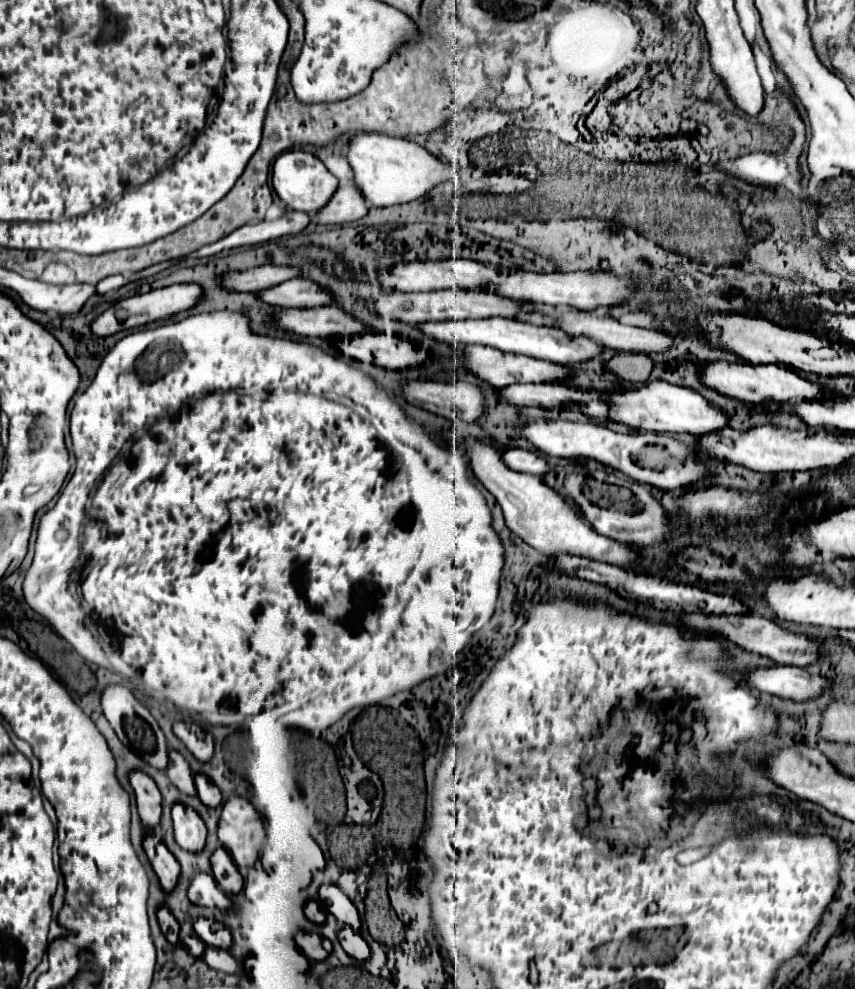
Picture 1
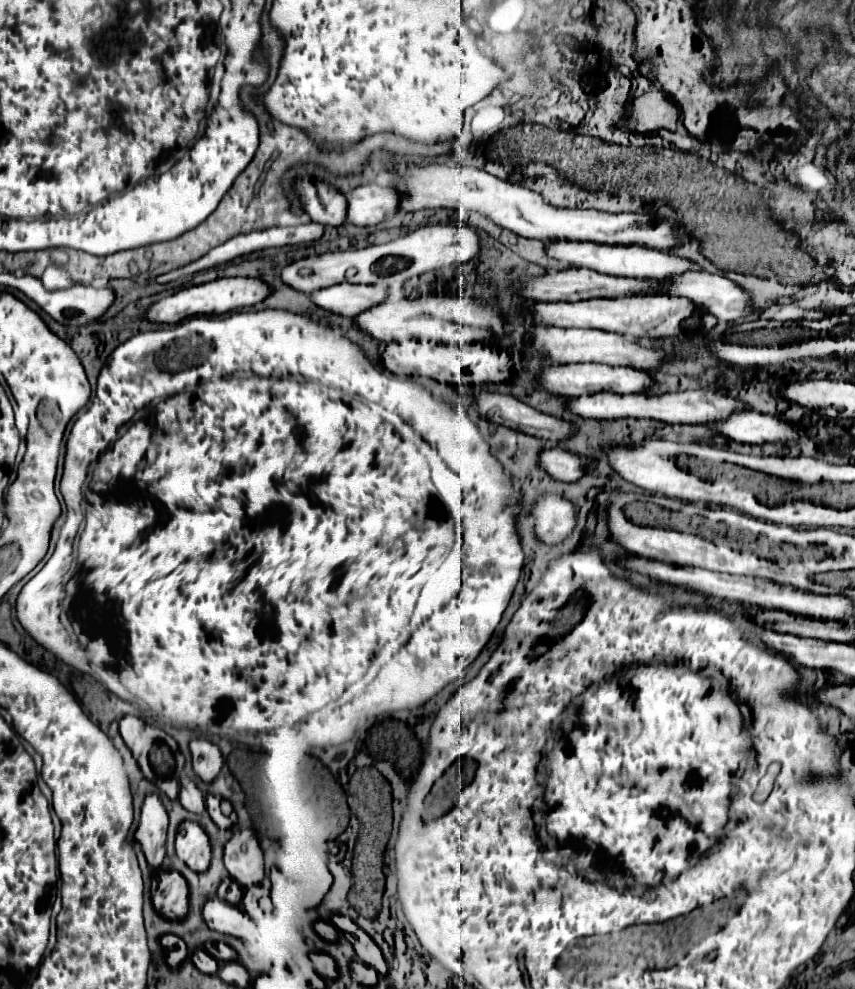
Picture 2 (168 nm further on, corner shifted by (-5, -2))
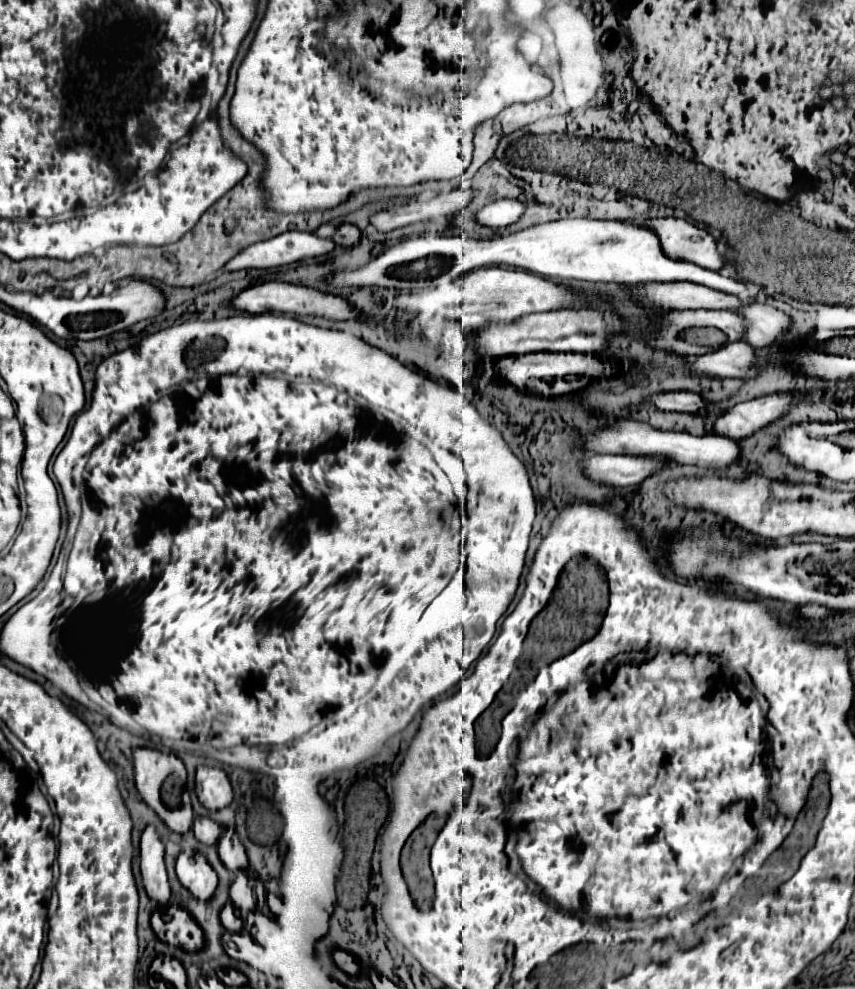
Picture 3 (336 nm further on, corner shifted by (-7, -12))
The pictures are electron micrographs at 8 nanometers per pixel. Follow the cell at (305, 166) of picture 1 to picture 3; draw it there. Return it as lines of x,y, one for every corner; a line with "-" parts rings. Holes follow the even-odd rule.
352,224
342,226
342,240
344,240
344,246
356,244
358,238
360,238
360,230
358,230
356,226
352,226

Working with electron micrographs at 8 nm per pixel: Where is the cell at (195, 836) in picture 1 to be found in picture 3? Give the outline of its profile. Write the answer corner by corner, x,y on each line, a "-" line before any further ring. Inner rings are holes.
182,852
176,860
176,874
196,898
210,898
218,886
218,876
200,852

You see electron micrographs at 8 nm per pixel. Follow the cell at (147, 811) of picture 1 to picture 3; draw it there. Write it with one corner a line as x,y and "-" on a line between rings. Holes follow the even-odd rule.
146,826
140,844
140,870
148,896
158,904
168,904
170,884
164,866
164,842
154,826

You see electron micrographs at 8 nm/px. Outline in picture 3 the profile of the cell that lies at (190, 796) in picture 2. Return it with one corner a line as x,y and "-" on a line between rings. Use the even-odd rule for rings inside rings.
196,816
194,818
194,824
192,824
192,832
196,834
196,838
200,842
206,842
206,844
216,844
220,834
222,834
222,826
216,824
214,820
206,818
206,816

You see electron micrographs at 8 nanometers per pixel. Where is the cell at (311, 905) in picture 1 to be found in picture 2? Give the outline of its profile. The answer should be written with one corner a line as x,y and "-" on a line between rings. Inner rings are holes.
318,920
316,922
316,926
314,926
314,930
324,938
324,940
328,940
328,942
336,942
338,940
338,930
332,926
332,924
328,924
328,922
322,922
322,920

